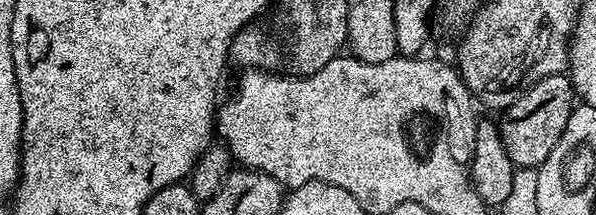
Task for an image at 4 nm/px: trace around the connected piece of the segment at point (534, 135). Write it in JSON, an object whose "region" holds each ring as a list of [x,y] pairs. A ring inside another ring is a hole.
{"region":[[[566,74],[540,76],[533,81],[530,89],[519,91],[513,102],[501,113],[498,133],[504,142],[504,150],[515,168],[538,168],[552,154],[568,118],[576,107],[574,87]]]}

